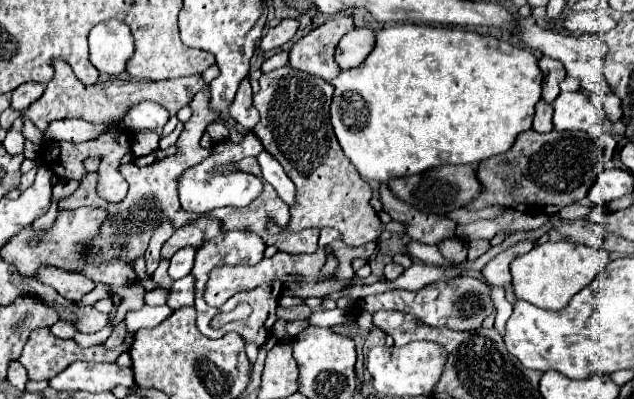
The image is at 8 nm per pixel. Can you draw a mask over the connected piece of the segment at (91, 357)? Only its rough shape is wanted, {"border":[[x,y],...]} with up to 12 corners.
{"border":[[49,327],[30,335],[20,363],[52,379],[68,363],[104,361],[104,345],[76,347]]}

